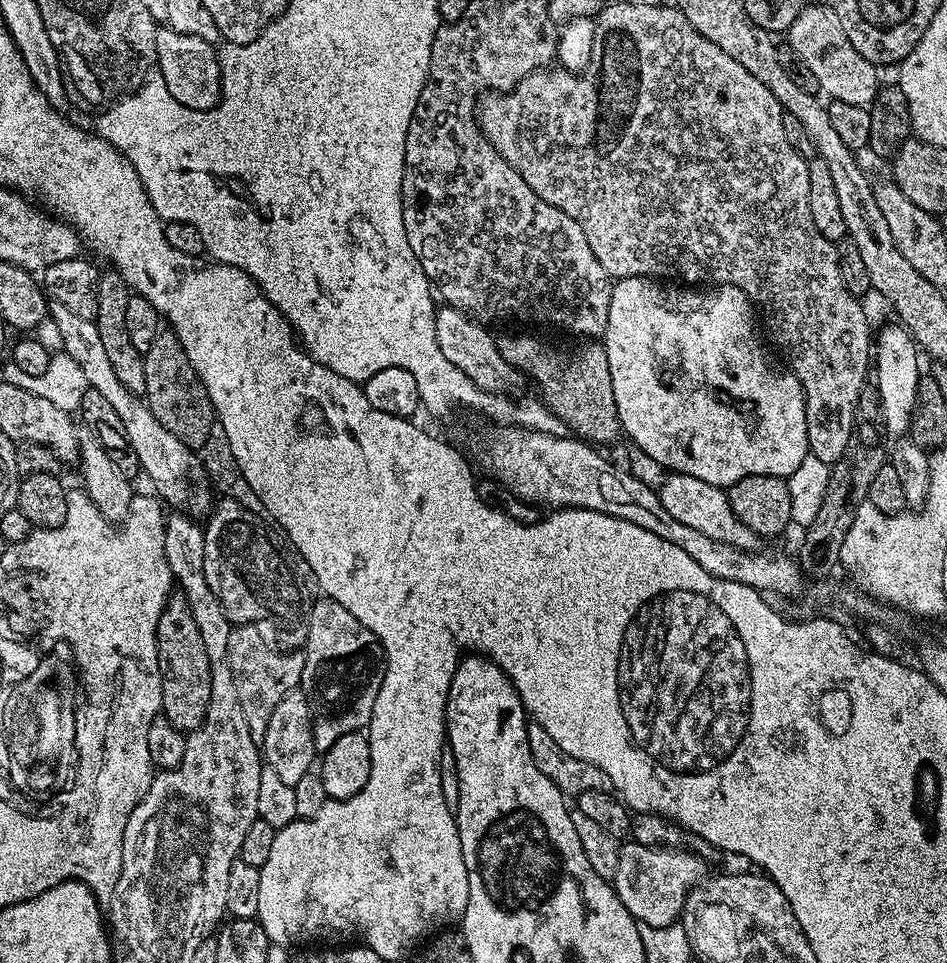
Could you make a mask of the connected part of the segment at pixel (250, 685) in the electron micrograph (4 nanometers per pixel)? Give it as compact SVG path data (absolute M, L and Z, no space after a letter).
M237 624L231 629L233 632L227 633L226 639L224 640L224 645L228 651L228 665L232 671L232 681L234 682L234 690L238 690L238 702L242 706L242 714L246 717L246 726L250 730L250 734L256 741L263 741L264 735L266 734L266 726L270 726L270 714L274 714L274 706L278 706L278 702L282 702L282 698L288 692L297 691L301 687L300 676L304 672L304 652L300 650L281 650L275 643L268 644L268 640L263 636L261 625L258 624Z

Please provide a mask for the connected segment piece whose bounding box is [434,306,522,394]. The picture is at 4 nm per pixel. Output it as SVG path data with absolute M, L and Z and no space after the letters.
M441 307L436 313L434 334L438 338L438 350L446 358L446 362L454 362L470 382L474 382L483 390L493 394L508 394L519 386L522 374L514 366L502 358L497 337L491 336L489 329L479 320L459 312L457 308Z

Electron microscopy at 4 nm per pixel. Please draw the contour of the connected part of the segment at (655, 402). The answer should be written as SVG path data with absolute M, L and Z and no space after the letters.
M631 276L630 278L622 278L616 280L612 286L612 297L610 298L610 314L606 322L606 330L602 337L602 343L606 350L606 362L610 362L610 382L614 386L614 402L618 406L618 418L620 419L620 426L625 437L629 436L631 443L635 447L640 448L650 458L654 458L669 473L675 474L681 472L690 478L702 478L702 482L710 482L714 486L722 489L729 489L734 482L738 482L742 478L746 478L750 474L766 474L767 476L783 476L785 478L794 474L794 470L802 464L802 460L809 454L808 439L806 438L806 402L804 401L804 391L798 382L798 378L791 372L780 368L775 368L774 365L768 361L768 352L764 349L764 344L760 341L760 336L756 333L756 320L758 324L758 312L754 307L752 300L746 293L738 286L733 284L717 284L715 286L673 286L668 282L661 282L659 279L651 276Z

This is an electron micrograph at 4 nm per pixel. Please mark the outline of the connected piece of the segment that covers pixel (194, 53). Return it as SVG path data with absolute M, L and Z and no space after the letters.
M157 27L156 63L170 94L174 94L182 106L203 112L215 108L220 100L220 57L211 43L168 27Z

